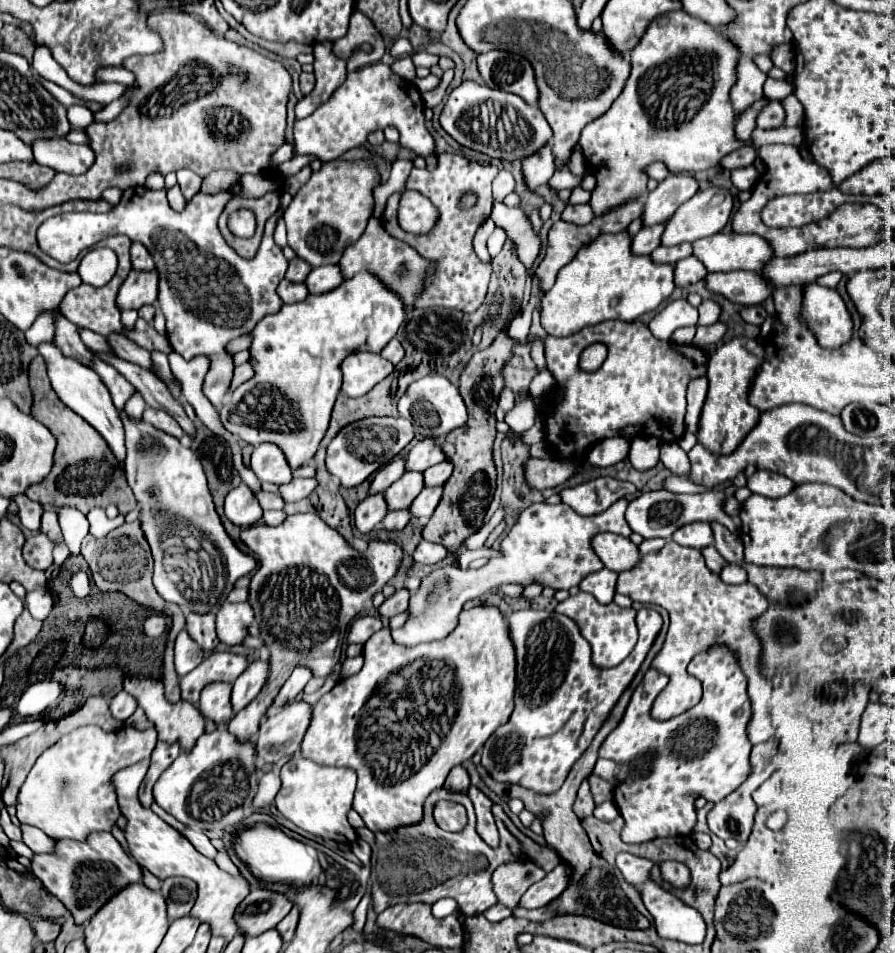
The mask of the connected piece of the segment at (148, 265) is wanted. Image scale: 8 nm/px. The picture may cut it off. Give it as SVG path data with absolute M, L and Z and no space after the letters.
M138 242L132 244L130 258L132 258L132 268L134 270L144 270L144 272L154 270L154 260L152 260L150 252L142 244L138 244Z

